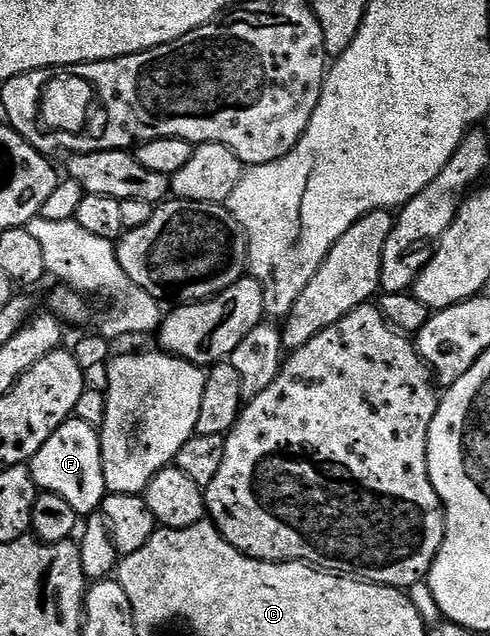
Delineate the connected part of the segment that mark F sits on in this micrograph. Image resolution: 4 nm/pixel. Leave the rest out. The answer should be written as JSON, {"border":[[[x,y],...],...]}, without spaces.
{"border":[[[75,416],[59,426],[38,448],[38,452],[30,463],[32,478],[37,487],[45,494],[62,496],[74,508],[77,516],[92,516],[101,509],[108,494],[108,485],[104,479],[104,465],[102,464],[102,448],[97,427],[78,420]]]}

